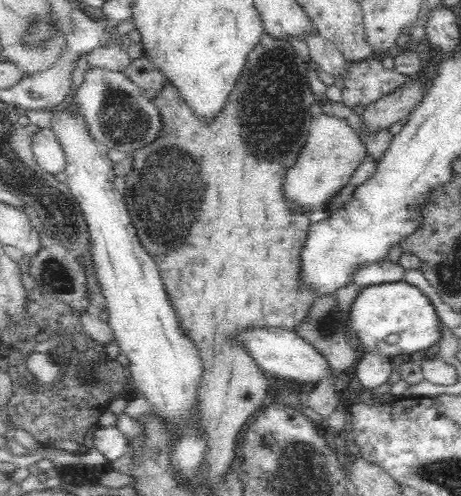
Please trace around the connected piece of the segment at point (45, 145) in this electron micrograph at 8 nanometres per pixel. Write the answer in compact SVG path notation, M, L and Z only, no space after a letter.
M40 129L31 135L33 159L35 163L52 176L64 172L65 158L54 133L49 129Z

